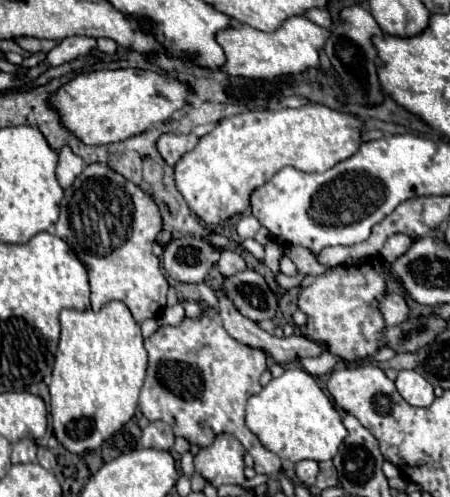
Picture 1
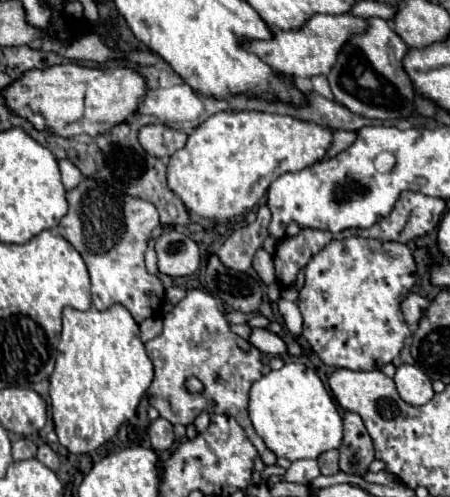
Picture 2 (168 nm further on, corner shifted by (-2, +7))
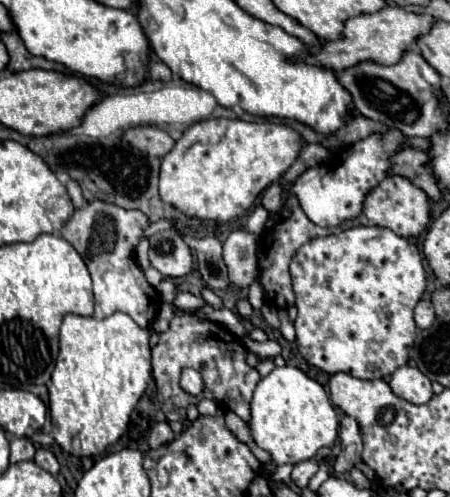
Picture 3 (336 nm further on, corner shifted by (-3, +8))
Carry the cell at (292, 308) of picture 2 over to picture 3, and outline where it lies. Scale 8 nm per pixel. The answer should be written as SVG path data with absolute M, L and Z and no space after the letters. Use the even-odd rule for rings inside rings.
M280 310L280 312L278 312L278 316L280 316L280 320L282 320L282 326L280 326L282 336L284 336L288 342L294 342L296 334L294 334L294 326L292 326L292 322L288 320L288 314L286 314L284 310Z

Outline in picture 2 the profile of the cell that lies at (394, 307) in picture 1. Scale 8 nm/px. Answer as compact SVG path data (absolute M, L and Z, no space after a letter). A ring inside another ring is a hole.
M409 293L403 301L401 301L401 313L405 317L405 323L415 329L419 319L421 319L421 313L429 307L429 301L417 293Z

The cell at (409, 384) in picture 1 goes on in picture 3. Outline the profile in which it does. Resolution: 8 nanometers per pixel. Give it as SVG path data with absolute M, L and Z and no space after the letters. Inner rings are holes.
M412 366L398 368L390 378L390 388L396 396L412 402L412 404L426 404L432 398L430 380Z

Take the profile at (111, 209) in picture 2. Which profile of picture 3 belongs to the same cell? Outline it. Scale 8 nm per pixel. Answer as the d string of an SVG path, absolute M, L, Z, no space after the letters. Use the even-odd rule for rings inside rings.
M94 200L76 210L64 224L62 238L68 240L86 262L92 284L96 312L94 318L108 318L114 312L128 314L140 328L148 328L158 314L160 296L146 282L142 270L134 264L134 246L140 240L142 230L148 226L148 218L138 210L122 210L114 204Z

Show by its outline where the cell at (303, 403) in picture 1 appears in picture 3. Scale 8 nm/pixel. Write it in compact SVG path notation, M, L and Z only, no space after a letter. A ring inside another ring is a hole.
M294 366L274 368L268 376L264 376L254 390L250 408L252 438L278 466L310 460L320 448L334 446L338 438L338 416L326 390Z

